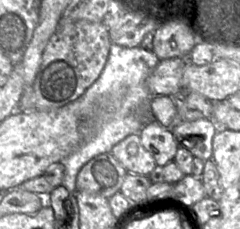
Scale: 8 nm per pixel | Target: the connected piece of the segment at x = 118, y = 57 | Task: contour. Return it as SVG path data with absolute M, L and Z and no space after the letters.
M110 44L107 62L97 80L76 100L70 110L77 115L82 126L82 143L61 161L65 167L62 185L77 193L76 180L79 171L94 157L111 153L112 148L127 136L139 133L153 119L151 98L147 79L159 62L152 52L138 47L126 48Z

